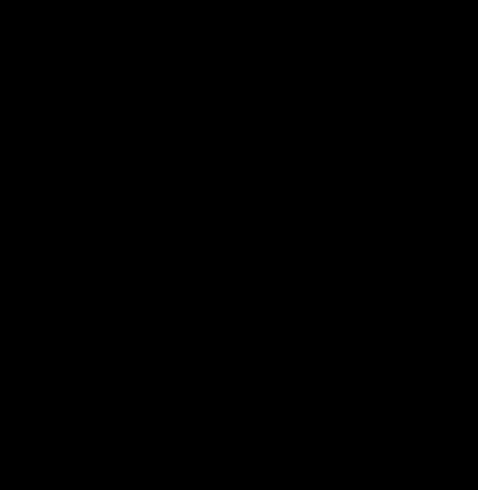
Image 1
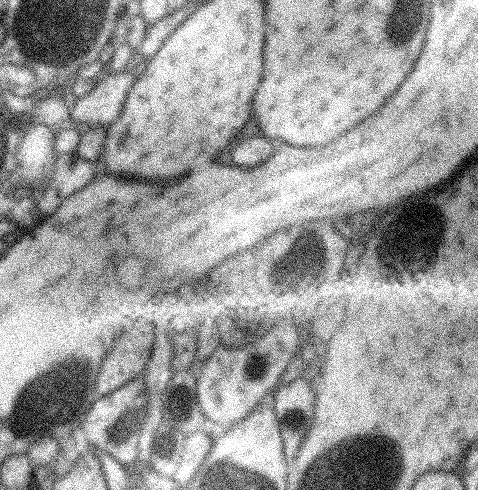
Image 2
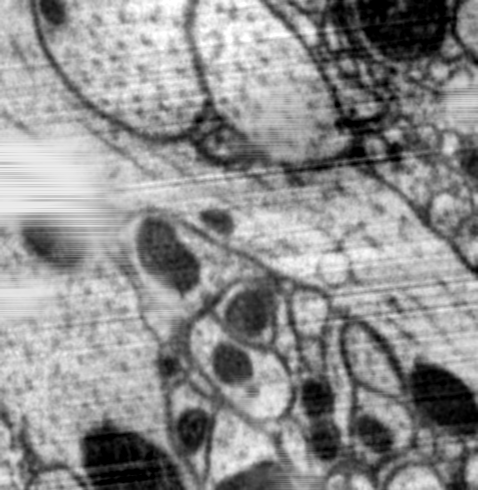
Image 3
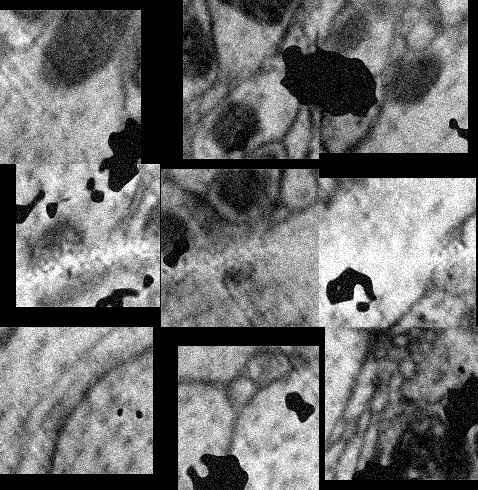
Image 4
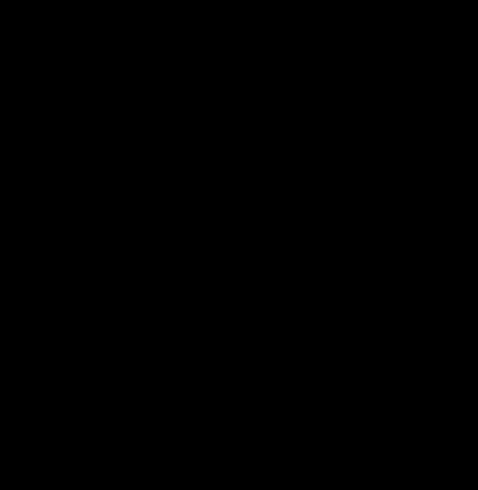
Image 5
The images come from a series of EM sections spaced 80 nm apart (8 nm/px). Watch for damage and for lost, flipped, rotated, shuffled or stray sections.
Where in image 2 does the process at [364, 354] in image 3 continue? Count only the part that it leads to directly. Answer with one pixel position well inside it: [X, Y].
[130, 360]

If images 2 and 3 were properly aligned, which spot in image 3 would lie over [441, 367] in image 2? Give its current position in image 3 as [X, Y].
[48, 369]

